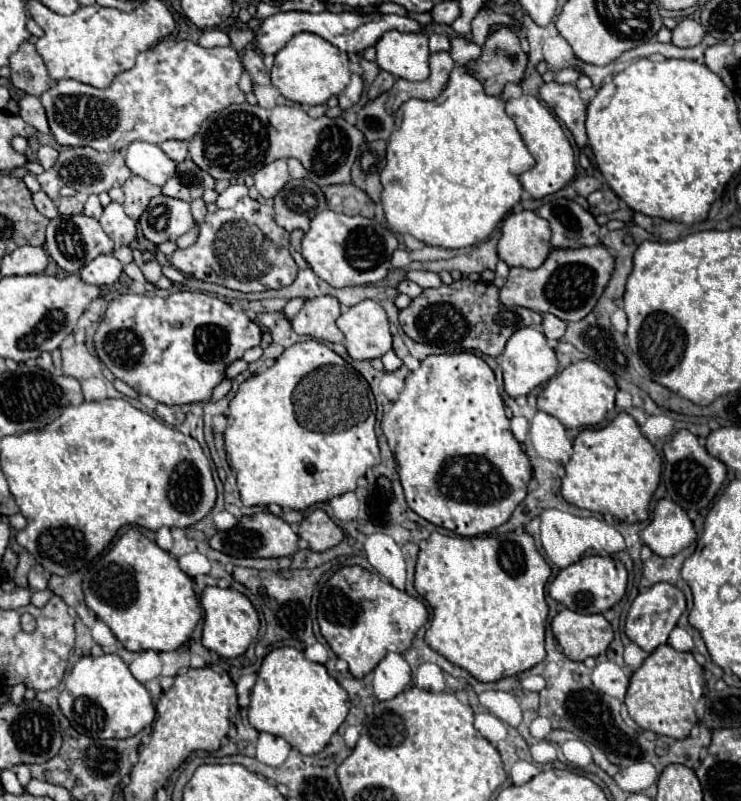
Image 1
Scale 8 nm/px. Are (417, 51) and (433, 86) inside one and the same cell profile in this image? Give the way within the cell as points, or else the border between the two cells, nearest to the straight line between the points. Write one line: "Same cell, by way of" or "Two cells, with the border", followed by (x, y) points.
Two cells, with the border (398, 79), (402, 78), (406, 81), (426, 80), (430, 76), (429, 60), (430, 55), (432, 53)

